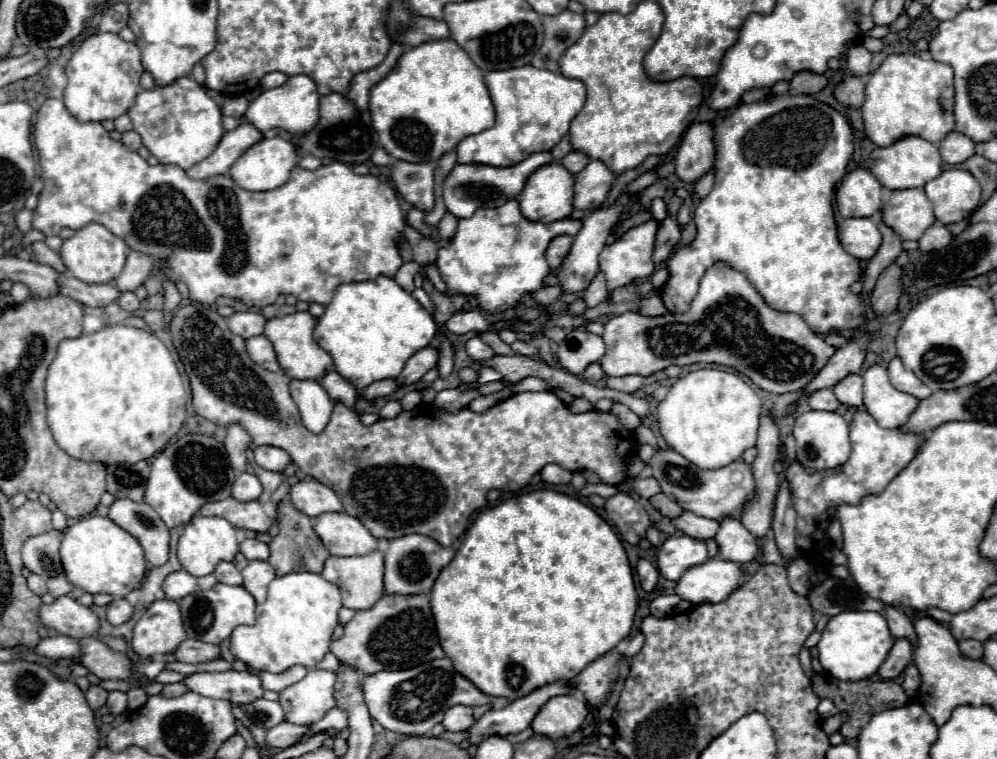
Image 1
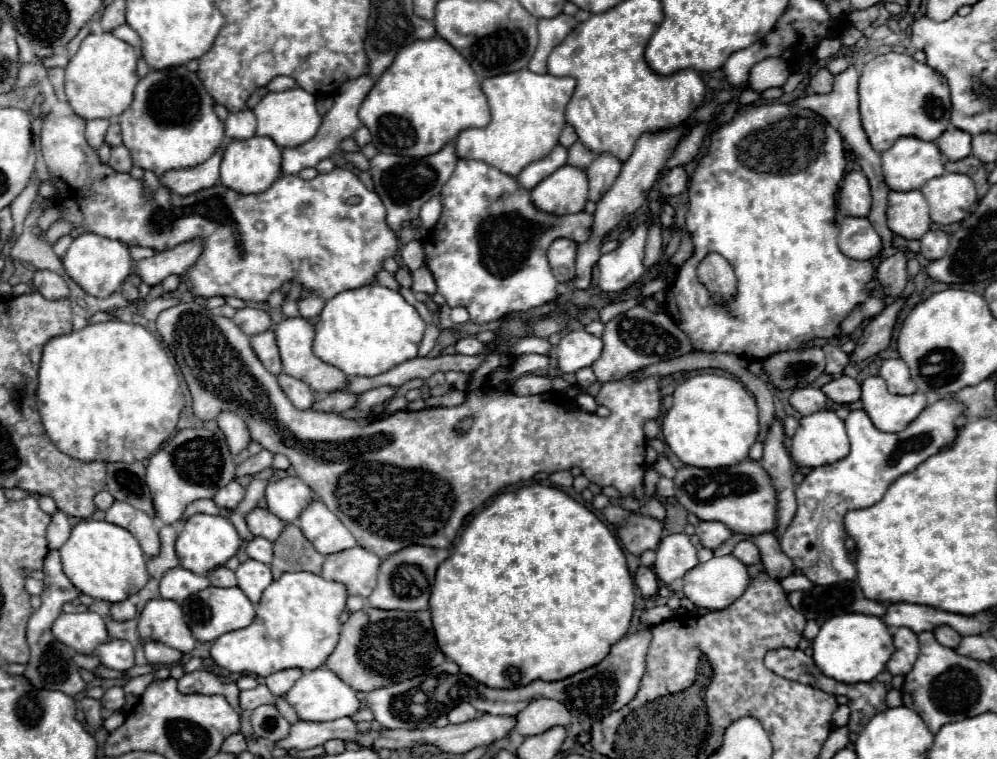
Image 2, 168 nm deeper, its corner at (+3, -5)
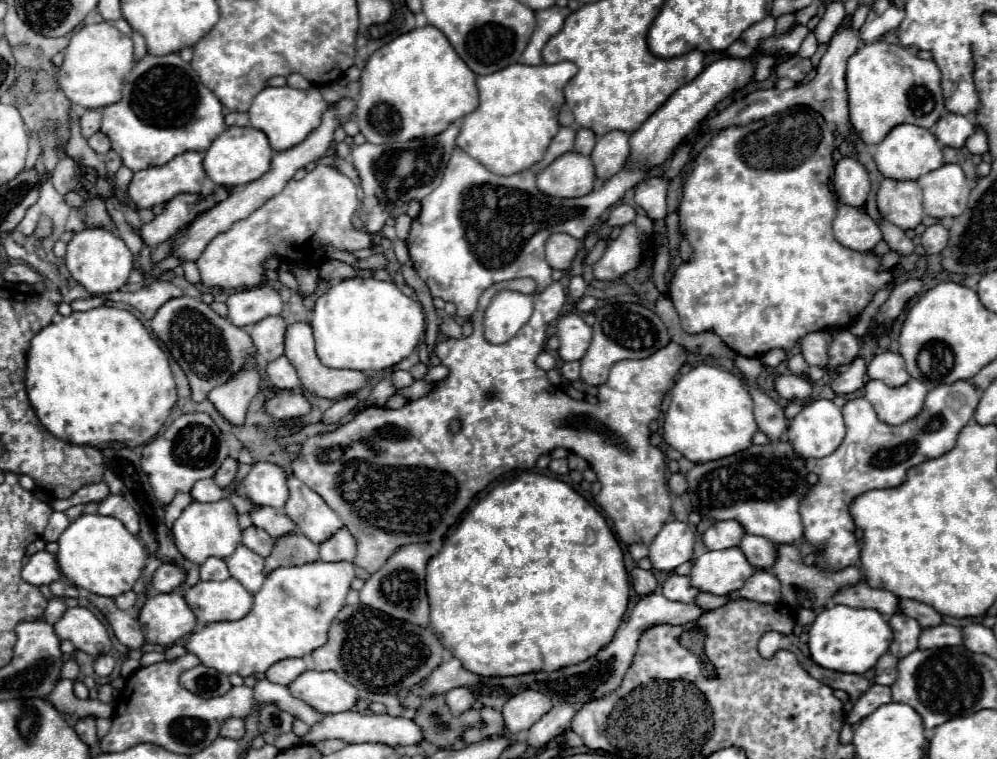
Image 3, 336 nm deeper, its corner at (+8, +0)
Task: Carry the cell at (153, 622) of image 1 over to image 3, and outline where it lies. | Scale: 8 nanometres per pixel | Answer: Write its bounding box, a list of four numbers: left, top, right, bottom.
[139,593,197,645]

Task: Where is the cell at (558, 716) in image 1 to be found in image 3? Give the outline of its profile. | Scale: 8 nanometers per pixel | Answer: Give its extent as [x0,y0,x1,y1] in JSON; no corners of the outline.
[503,689,553,735]

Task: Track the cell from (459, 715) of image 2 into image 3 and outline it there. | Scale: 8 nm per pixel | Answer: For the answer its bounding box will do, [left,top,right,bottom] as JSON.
[445,687,475,715]

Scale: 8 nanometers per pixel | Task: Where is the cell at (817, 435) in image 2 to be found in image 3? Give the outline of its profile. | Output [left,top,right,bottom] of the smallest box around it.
[787,399,845,459]

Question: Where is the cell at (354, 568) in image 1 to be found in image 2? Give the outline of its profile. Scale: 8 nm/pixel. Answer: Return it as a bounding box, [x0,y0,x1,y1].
[324,546,380,596]

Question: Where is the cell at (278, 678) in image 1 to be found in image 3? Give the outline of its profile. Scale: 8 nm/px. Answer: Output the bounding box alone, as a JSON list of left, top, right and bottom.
[267,659,307,685]

